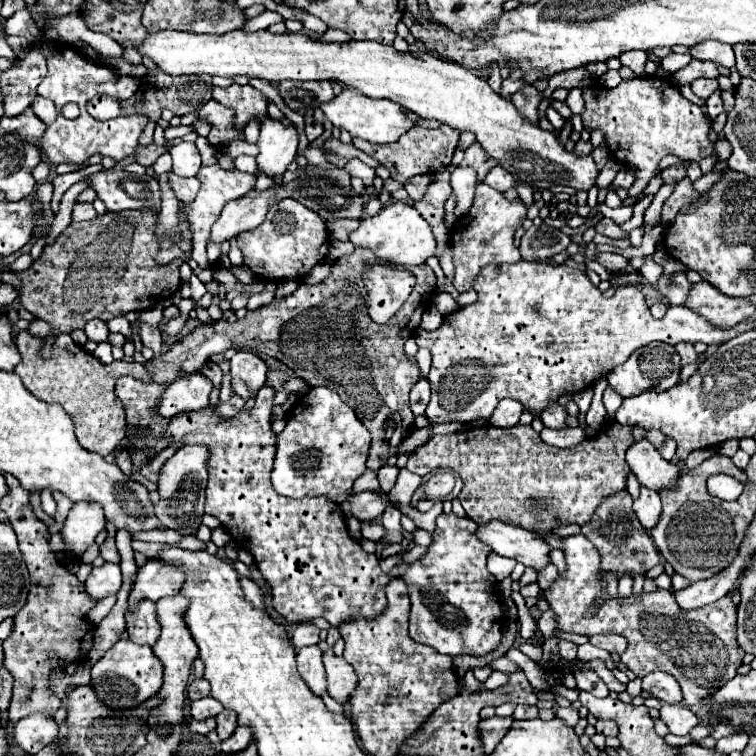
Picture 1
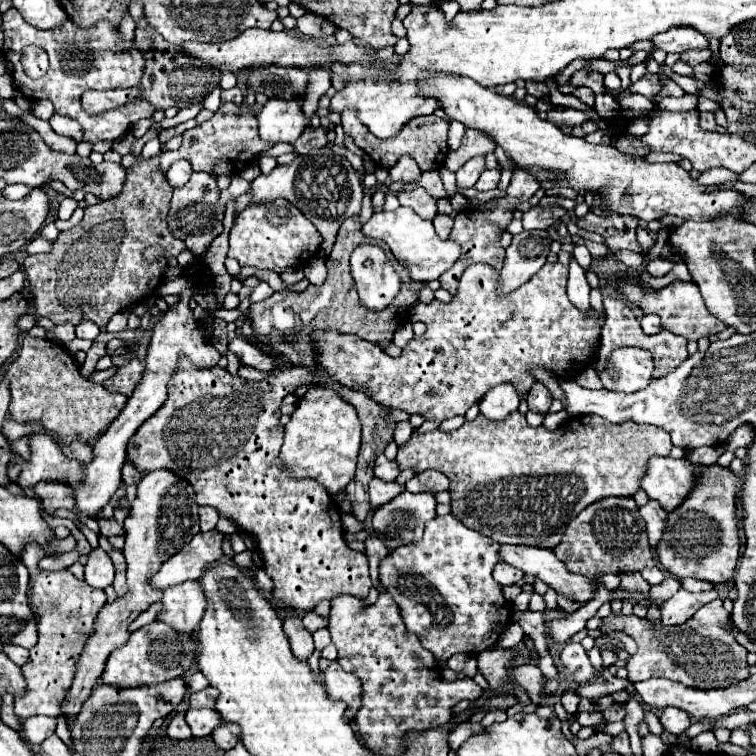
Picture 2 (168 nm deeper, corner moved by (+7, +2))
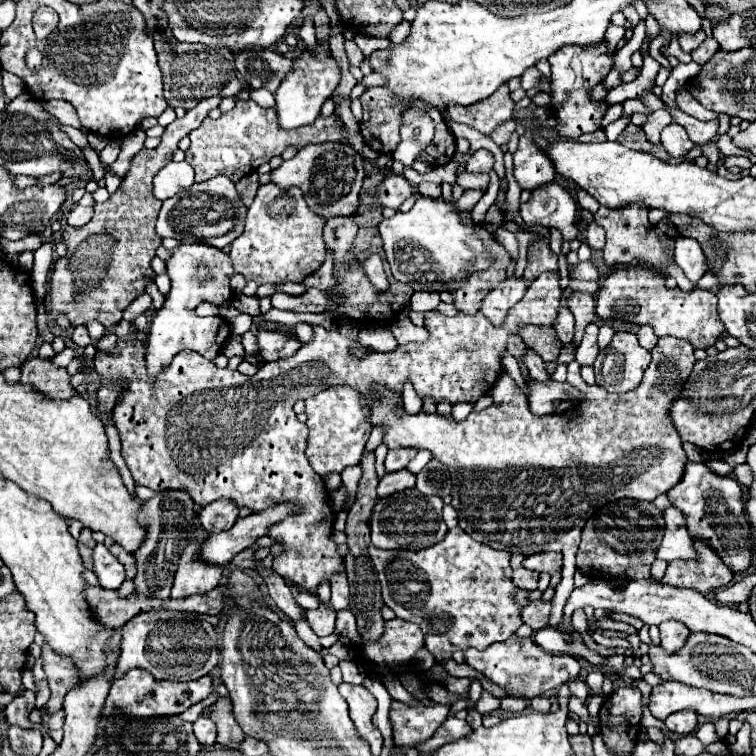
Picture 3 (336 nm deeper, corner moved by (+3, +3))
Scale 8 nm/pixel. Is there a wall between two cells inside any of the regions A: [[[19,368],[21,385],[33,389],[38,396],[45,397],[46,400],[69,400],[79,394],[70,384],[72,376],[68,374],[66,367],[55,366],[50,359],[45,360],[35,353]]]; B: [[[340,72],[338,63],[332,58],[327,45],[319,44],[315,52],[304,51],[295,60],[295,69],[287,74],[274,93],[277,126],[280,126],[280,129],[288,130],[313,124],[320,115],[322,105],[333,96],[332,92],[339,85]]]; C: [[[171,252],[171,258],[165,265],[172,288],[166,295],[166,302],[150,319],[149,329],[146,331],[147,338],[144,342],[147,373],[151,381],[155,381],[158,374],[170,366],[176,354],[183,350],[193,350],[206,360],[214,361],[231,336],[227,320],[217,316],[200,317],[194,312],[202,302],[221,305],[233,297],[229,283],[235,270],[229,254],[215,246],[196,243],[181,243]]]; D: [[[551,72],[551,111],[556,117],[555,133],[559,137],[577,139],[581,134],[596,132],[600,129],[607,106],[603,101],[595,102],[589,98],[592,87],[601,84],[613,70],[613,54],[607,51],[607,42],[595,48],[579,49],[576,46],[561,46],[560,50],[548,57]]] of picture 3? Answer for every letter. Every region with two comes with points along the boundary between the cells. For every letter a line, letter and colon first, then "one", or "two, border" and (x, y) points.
A: one
B: one
C: one
D: one

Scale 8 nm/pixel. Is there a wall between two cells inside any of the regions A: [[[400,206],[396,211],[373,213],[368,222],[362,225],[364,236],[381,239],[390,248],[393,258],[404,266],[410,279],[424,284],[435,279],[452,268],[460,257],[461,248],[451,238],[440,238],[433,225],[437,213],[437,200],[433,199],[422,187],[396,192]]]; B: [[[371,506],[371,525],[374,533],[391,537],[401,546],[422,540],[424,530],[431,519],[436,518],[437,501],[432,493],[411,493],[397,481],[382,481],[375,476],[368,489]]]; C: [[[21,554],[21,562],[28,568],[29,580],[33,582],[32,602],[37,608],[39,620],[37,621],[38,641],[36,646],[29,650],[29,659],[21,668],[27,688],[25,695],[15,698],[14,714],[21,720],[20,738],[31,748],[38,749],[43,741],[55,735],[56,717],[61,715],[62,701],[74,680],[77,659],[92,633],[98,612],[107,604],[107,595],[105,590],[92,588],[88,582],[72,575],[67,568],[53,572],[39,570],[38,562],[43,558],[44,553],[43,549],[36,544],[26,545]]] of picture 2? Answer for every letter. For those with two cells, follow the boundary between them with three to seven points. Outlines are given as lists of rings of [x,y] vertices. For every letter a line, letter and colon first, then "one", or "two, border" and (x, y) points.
A: two, border (400, 206), (409, 206), (422, 217), (432, 220)
B: two, border (405, 490), (402, 490), (372, 511)
C: two, border (55, 718), (44, 714), (34, 714), (21, 720)

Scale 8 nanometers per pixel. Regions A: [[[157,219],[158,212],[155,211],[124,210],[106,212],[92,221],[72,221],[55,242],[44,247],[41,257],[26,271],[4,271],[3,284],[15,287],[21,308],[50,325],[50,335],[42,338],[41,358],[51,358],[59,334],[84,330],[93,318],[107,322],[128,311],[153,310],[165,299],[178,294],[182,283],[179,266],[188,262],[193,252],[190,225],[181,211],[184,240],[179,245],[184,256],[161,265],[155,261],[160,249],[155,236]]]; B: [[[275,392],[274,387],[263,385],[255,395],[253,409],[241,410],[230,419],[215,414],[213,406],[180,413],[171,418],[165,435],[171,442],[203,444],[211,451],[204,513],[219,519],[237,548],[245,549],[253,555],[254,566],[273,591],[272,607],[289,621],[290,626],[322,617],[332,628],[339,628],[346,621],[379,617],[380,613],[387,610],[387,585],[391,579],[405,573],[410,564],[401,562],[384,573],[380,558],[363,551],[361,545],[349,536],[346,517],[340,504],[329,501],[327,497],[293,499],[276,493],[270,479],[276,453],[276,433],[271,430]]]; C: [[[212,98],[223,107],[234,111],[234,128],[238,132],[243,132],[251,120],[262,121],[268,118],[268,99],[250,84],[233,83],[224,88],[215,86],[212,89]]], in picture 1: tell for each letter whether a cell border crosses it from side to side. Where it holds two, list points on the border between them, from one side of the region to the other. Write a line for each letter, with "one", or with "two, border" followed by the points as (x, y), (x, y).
A: one
B: one
C: one

